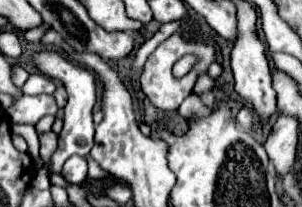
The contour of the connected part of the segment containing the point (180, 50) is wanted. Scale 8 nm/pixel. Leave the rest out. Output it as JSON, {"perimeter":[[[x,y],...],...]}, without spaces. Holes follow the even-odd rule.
{"perimeter":[[[184,24],[184,28],[180,28],[180,30],[174,32],[168,40],[164,40],[164,42],[150,54],[150,58],[146,60],[144,70],[142,70],[142,76],[140,76],[140,84],[142,84],[142,92],[150,98],[150,102],[152,102],[156,108],[168,110],[168,112],[178,110],[178,106],[182,104],[182,100],[192,94],[192,88],[194,88],[194,84],[196,84],[196,78],[198,78],[202,72],[206,72],[208,66],[216,60],[216,48],[210,46],[210,44],[202,44],[202,42],[198,40],[198,36],[200,36],[200,30],[198,30],[196,24]],[[184,54],[196,54],[196,56],[198,56],[198,66],[196,66],[190,74],[186,74],[182,80],[178,80],[178,78],[174,78],[174,74],[172,74],[172,66],[174,66],[174,62],[178,62]]]}

